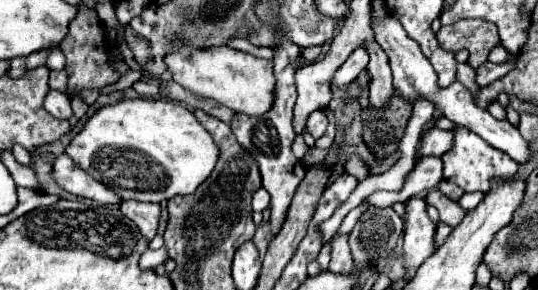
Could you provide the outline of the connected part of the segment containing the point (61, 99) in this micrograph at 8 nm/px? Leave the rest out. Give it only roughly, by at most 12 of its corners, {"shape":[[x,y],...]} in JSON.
{"shape":[[51,89],[43,101],[45,111],[69,119],[69,97]]}

